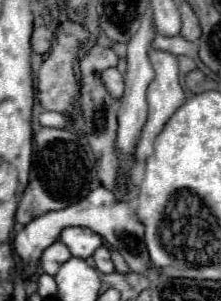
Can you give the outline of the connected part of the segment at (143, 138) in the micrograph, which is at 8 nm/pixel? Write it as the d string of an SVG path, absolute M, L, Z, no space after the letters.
M152 50L148 56L150 56L150 62L152 62L156 76L154 76L152 84L148 86L148 120L146 120L142 134L140 134L140 140L136 144L136 152L134 152L136 162L144 162L152 154L154 138L162 132L162 126L166 126L166 122L170 120L170 114L174 114L174 110L178 110L178 106L182 106L182 102L184 102L184 90L180 86L178 56L164 52L164 50Z

